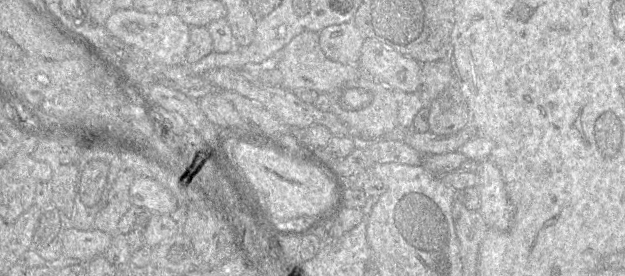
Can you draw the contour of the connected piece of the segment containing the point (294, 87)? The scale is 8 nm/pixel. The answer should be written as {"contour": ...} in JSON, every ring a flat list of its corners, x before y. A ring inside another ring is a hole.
{"contour":[[305,30,295,36,277,57,277,68,283,75,283,87,293,91,314,90,319,94,330,93,341,85,363,75,360,67,329,59,319,45,319,34]]}

